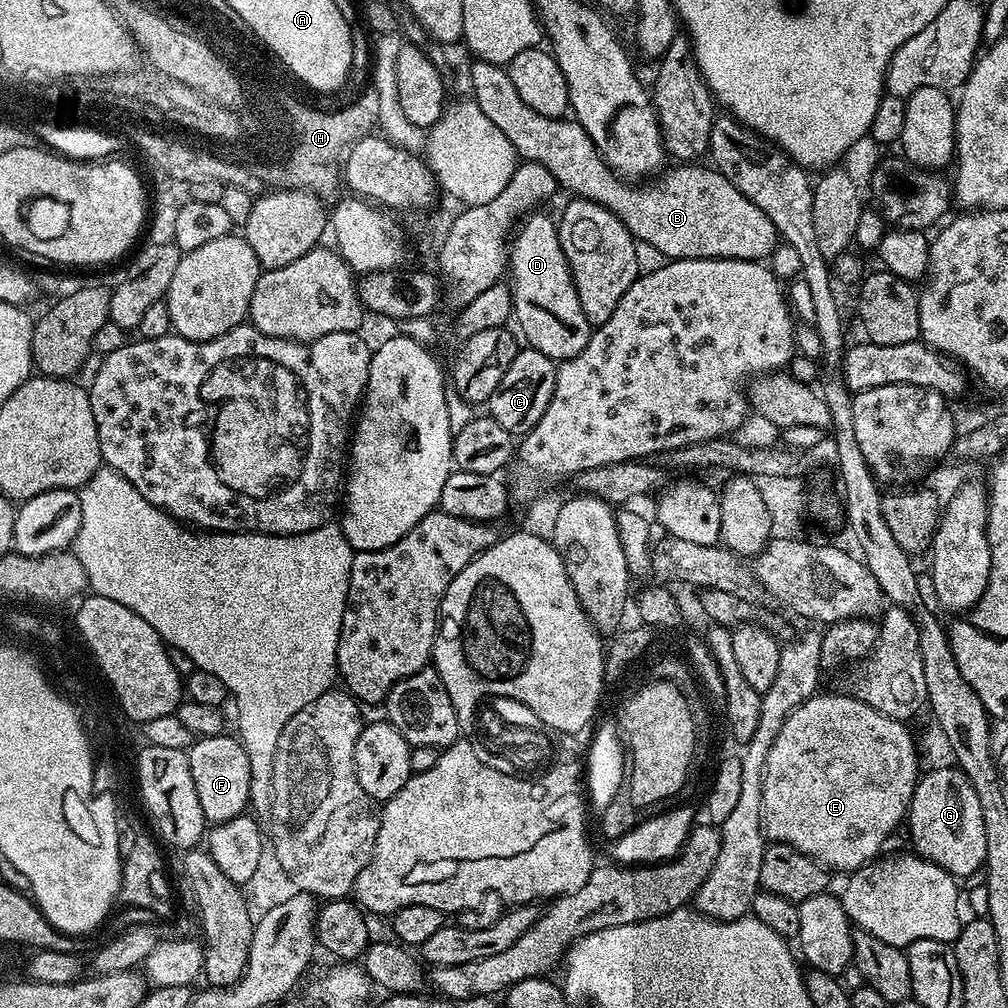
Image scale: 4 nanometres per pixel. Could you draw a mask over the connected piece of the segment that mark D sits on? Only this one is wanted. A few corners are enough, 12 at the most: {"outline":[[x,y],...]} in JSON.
{"outline":[[533,211],[506,268],[514,320],[551,360],[594,328],[578,302],[557,221]]}

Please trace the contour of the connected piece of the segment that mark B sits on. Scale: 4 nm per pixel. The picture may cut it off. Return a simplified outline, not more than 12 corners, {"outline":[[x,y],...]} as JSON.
{"outline":[[507,67],[471,97],[517,157],[606,206],[668,260],[760,262],[774,222],[715,167],[639,188],[574,118],[530,110]]}

